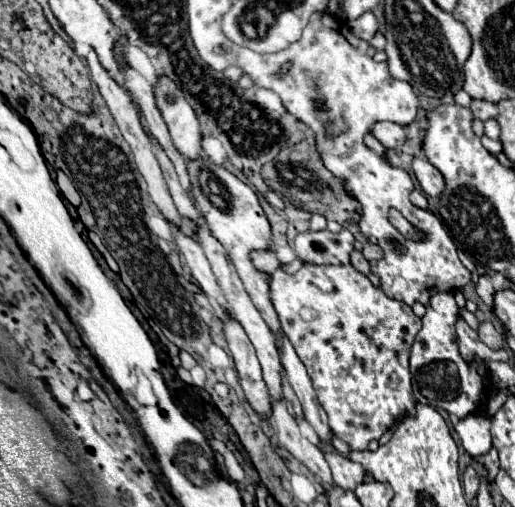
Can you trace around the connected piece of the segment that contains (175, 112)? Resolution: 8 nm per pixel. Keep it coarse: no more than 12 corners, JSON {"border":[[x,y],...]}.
{"border":[[160,76],[154,96],[174,146],[200,156],[200,124],[184,92]]}

